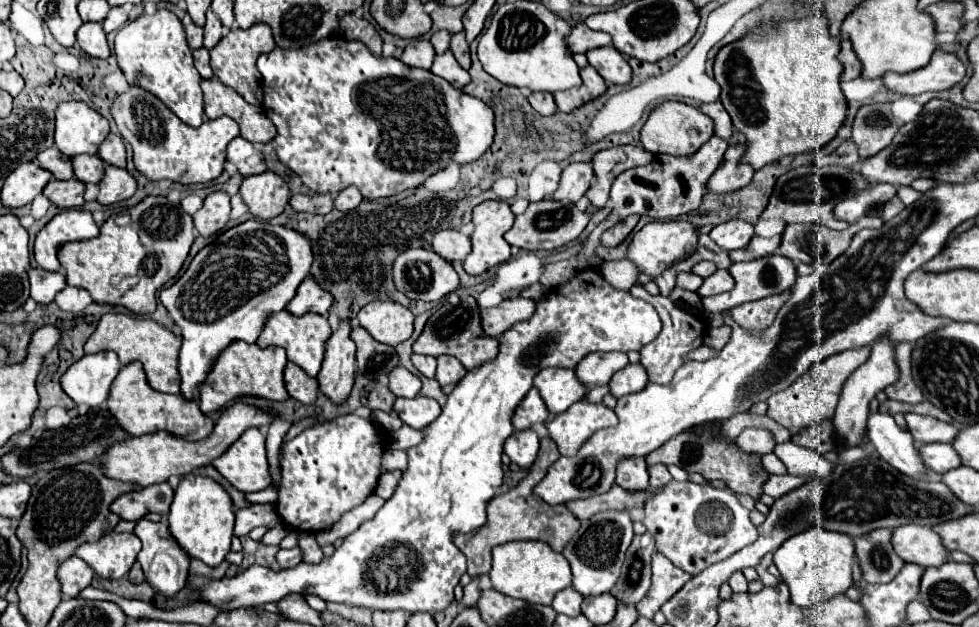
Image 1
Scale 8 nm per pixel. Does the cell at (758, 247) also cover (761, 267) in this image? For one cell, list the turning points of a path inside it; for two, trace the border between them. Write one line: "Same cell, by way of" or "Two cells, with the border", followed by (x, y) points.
Two cells, with the border (733, 263), (755, 260), (756, 258), (771, 256), (772, 254), (778, 252)

